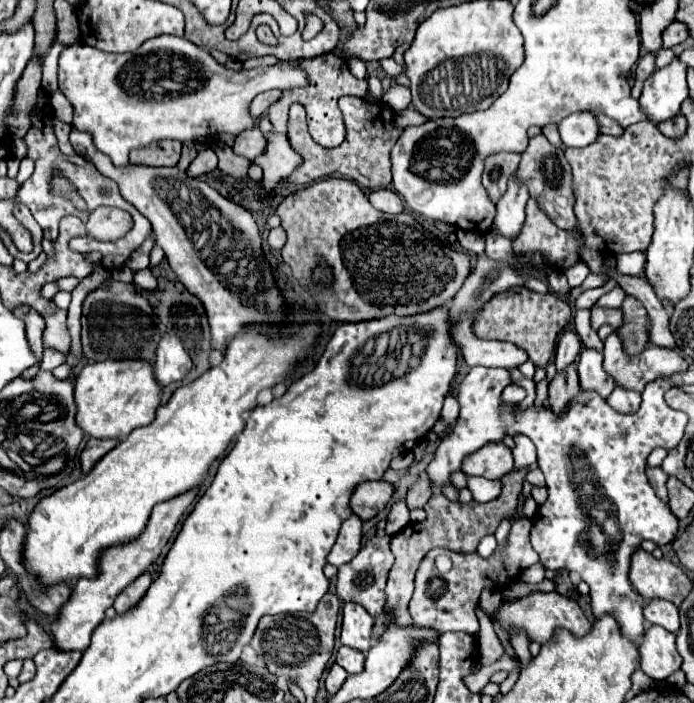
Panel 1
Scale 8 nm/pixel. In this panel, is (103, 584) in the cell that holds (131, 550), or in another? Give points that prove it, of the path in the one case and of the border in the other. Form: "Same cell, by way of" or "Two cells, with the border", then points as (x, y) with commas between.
Same cell, by way of (113, 566)

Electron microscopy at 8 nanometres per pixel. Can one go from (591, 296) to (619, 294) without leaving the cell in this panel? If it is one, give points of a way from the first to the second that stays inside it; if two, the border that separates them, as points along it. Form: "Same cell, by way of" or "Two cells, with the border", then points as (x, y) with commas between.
Two cells, with the border (595, 306), (596, 302), (603, 295), (610, 292), (616, 285), (618, 285)

